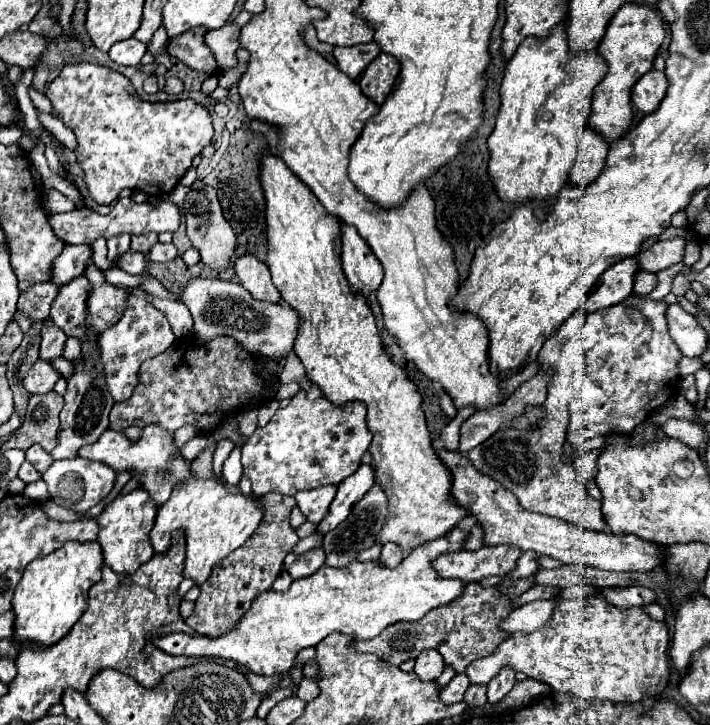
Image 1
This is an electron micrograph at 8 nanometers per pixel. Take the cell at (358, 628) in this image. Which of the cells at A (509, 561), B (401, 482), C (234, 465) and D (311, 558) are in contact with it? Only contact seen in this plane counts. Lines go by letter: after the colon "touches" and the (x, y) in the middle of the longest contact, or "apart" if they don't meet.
A: touches (452, 551)
B: touches (430, 539)
C: apart
D: touches (310, 574)

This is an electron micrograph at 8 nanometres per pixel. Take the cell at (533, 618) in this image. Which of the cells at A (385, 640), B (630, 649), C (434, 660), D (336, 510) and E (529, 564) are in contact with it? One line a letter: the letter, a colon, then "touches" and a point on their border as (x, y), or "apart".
A: touches (500, 622)
B: touches (542, 626)
C: apart
D: apart
E: apart

